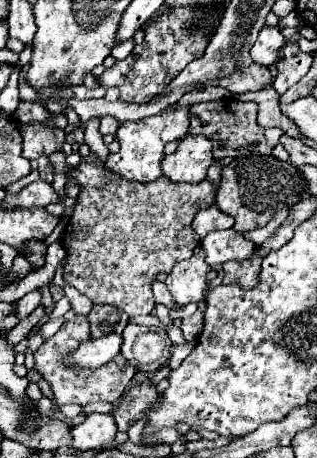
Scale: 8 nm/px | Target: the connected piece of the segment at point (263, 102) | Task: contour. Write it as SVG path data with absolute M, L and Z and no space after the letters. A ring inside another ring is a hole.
M272 88L266 90L258 90L258 92L248 92L234 94L236 98L243 102L256 102L258 104L258 122L262 126L270 126L270 128L280 128L284 130L286 136L290 138L300 138L300 130L294 126L294 122L290 122L278 108L280 104L280 96L272 92Z

